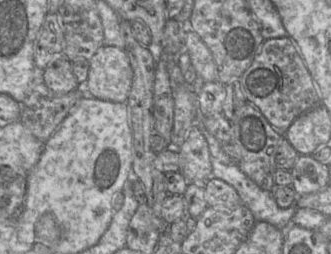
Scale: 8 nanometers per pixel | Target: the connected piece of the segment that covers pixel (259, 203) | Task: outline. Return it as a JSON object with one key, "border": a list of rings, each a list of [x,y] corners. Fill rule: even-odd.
{"border":[[[211,157],[211,164],[212,176],[231,185],[237,191],[256,222],[267,222],[285,235],[286,230],[293,225],[292,218],[297,209],[295,204],[288,208],[280,208],[273,191],[261,189],[235,164],[225,165],[214,157]]]}

